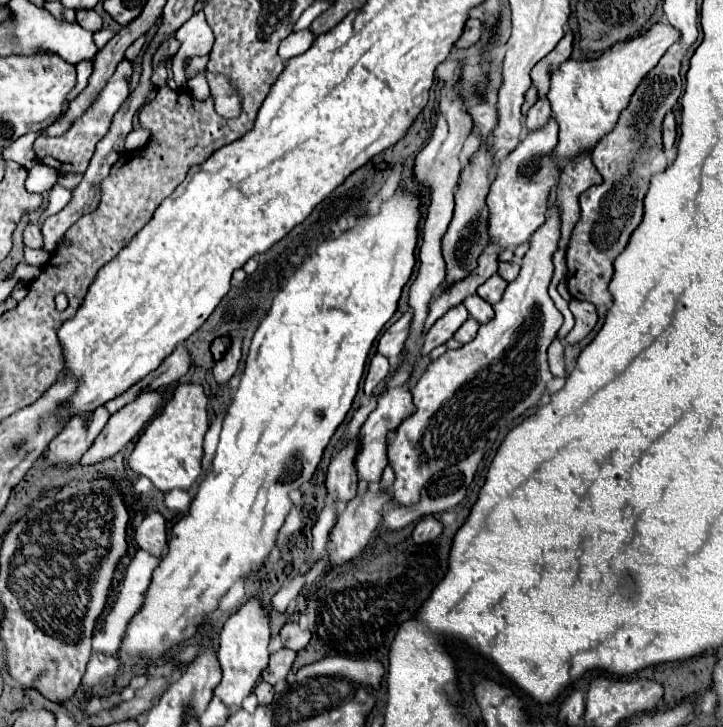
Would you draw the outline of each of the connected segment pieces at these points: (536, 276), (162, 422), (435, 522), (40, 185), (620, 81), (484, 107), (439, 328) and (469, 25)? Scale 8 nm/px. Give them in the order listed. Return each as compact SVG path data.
M552 194L548 218L544 226L540 226L532 234L530 238L532 246L522 258L522 268L518 278L508 284L502 300L494 304L496 312L494 320L480 326L478 336L472 342L464 344L460 350L448 350L438 360L434 360L422 374L418 384L412 388L416 412L410 418L406 418L392 436L388 436L388 460L396 472L396 482L392 484L390 490L396 502L406 506L418 502L422 486L434 472L440 472L464 460L478 448L486 446L490 434L498 432L500 426L510 424L514 418L524 414L542 398L546 382L552 380L552 374L548 370L546 348L556 338L556 332L562 326L562 314L556 310L552 298L548 296L548 284L552 280L552 270L554 270L552 254L558 248L558 238L560 238L560 216L558 208L554 206L554 194Z
M178 384L172 398L160 408L160 414L138 438L128 458L128 466L136 474L150 478L162 492L170 492L174 488L188 490L202 474L202 442L208 430L206 404L208 398L200 384Z
M428 516L428 518L422 518L420 522L418 522L418 526L414 528L414 534L412 534L412 538L414 538L414 542L416 544L424 544L424 542L430 542L430 540L434 540L440 532L442 532L442 522L436 518L436 516Z
M36 162L36 164L28 170L26 186L28 186L28 190L32 190L32 192L36 192L36 194L44 194L44 192L48 192L48 190L54 186L56 178L58 178L56 170L52 170L52 168Z
M654 24L646 34L632 38L628 42L614 44L596 60L568 60L562 62L552 72L552 86L548 100L552 104L552 116L560 126L560 142L556 146L556 156L562 166L572 158L580 156L588 148L596 146L602 136L606 136L618 122L620 112L628 106L630 96L638 88L640 80L656 66L662 54L678 40L676 28L670 24Z
M480 104L476 108L468 110L474 118L474 134L478 138L484 138L498 126L498 108L496 104Z
M460 304L460 306L454 306L450 308L442 318L436 320L436 324L428 330L428 334L424 336L424 348L422 348L422 354L430 354L436 346L448 342L454 332L464 324L464 320L468 318L468 310Z
M466 20L464 24L464 34L456 40L456 48L470 48L472 44L476 44L482 38L482 22L480 20Z

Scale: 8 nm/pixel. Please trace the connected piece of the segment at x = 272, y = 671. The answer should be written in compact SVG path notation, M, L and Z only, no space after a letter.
M282 648L282 650L274 652L274 654L270 654L270 664L262 672L262 680L268 682L268 684L276 684L278 680L284 680L288 670L292 668L294 658L296 658L296 652L288 650L288 648Z

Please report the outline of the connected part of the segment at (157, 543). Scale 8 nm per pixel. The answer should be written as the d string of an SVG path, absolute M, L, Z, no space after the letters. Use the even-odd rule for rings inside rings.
M148 512L146 518L136 528L136 542L142 550L148 550L152 556L162 556L166 548L166 520L160 512Z

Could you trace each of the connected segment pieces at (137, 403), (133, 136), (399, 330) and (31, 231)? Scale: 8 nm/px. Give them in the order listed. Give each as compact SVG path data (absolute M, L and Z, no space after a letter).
M144 392L134 402L112 414L102 434L96 438L92 448L82 456L80 460L82 466L104 462L112 458L116 452L120 452L130 440L134 440L140 434L140 430L154 416L160 404L162 404L160 392Z
M136 128L136 130L130 132L130 136L128 136L128 140L126 140L126 148L128 148L128 150L138 150L140 144L146 144L146 142L148 142L148 138L150 138L148 130Z
M406 312L404 316L400 316L380 338L378 342L378 352L388 356L390 362L396 362L396 358L400 356L402 348L404 348L404 342L408 338L408 330L410 330L410 324L412 324L412 314Z
M28 224L26 230L24 230L24 244L30 246L30 248L40 250L42 248L42 230L34 224Z

